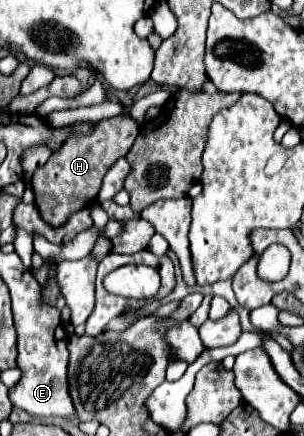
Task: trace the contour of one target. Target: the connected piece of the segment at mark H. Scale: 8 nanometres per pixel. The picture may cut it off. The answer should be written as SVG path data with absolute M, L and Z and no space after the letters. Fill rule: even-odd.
M114 116L94 124L90 134L72 134L66 138L62 148L54 150L44 166L40 166L32 176L32 188L36 196L36 206L42 218L50 226L62 226L72 212L90 206L102 186L104 174L110 166L128 154L132 142L138 136L138 122L132 116Z

